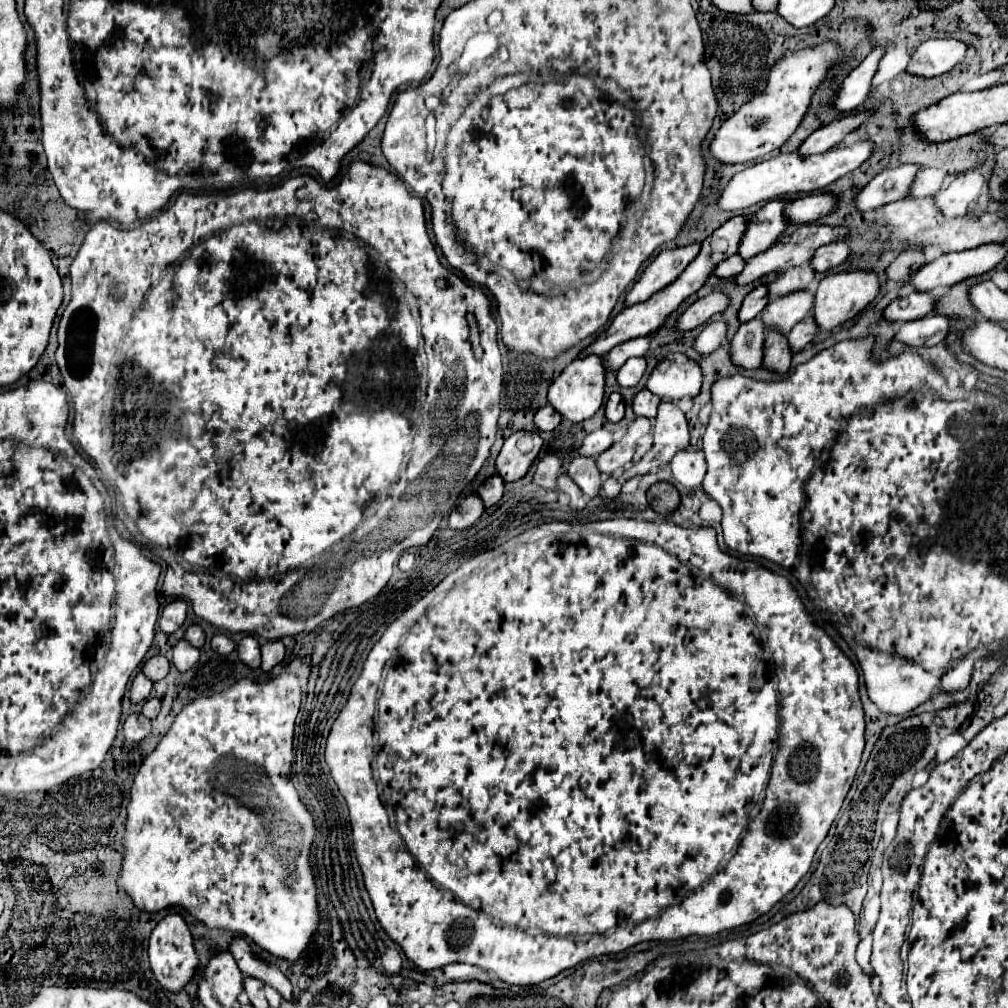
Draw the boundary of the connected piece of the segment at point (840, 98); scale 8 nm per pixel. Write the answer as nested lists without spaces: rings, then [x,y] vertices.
[[[876,46],[852,72],[850,76],[846,76],[846,80],[838,86],[838,94],[834,98],[834,104],[840,112],[848,114],[852,110],[856,110],[870,94],[870,84],[872,78],[876,74],[878,62],[882,60],[886,48],[884,46]]]

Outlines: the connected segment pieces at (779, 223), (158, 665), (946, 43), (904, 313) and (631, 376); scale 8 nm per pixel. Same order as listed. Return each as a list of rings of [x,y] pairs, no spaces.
[[[786,198],[772,200],[752,214],[750,230],[746,230],[746,238],[742,238],[742,246],[738,248],[738,254],[742,258],[748,260],[754,254],[768,250],[778,240],[778,236],[790,226],[784,214],[788,202],[790,200]]]
[[[152,656],[144,666],[142,666],[142,672],[152,680],[152,682],[158,682],[162,680],[166,674],[168,674],[168,660],[164,656]]]
[[[940,38],[940,40],[926,40],[916,48],[910,58],[908,72],[924,78],[940,76],[952,70],[960,60],[964,60],[970,44],[954,38]]]
[[[912,292],[904,298],[894,300],[886,308],[884,316],[890,322],[908,322],[908,320],[916,320],[916,318],[932,314],[936,304],[938,304],[938,296],[932,296],[926,292]]]
[[[630,358],[620,370],[618,370],[618,384],[620,386],[636,386],[640,378],[646,372],[646,358]]]

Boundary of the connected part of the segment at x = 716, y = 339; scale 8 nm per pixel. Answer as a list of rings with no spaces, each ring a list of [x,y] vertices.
[[[710,322],[704,326],[704,330],[698,334],[696,342],[694,342],[694,348],[702,354],[708,354],[708,352],[714,352],[722,340],[726,338],[726,332],[728,332],[728,324],[726,322]]]

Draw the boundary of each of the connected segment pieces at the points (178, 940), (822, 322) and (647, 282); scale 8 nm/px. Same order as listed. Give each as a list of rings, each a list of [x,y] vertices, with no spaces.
[[[168,914],[152,930],[150,944],[148,944],[148,956],[150,956],[152,974],[156,976],[160,986],[170,990],[170,992],[184,990],[200,966],[200,958],[198,958],[194,944],[192,944],[192,934],[190,934],[190,930],[180,914]]]
[[[856,270],[824,276],[816,288],[816,300],[814,300],[814,318],[820,330],[832,330],[838,324],[844,324],[846,320],[854,318],[878,296],[878,292],[880,292],[880,280],[874,270]]]
[[[688,244],[688,246],[680,246],[674,250],[662,250],[652,262],[650,266],[642,272],[640,280],[634,284],[634,288],[628,292],[626,296],[626,306],[632,306],[636,302],[644,302],[646,298],[650,298],[650,294],[662,290],[664,286],[668,286],[670,282],[674,282],[684,270],[686,266],[698,256],[700,252],[700,244]]]

